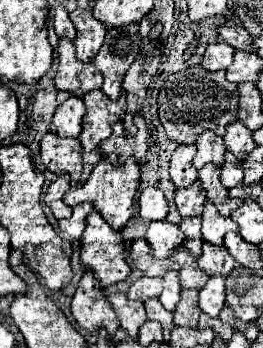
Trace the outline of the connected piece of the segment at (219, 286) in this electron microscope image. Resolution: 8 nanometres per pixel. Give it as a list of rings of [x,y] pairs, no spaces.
[[[215,275],[199,291],[199,309],[209,317],[217,317],[225,305],[225,277]]]

